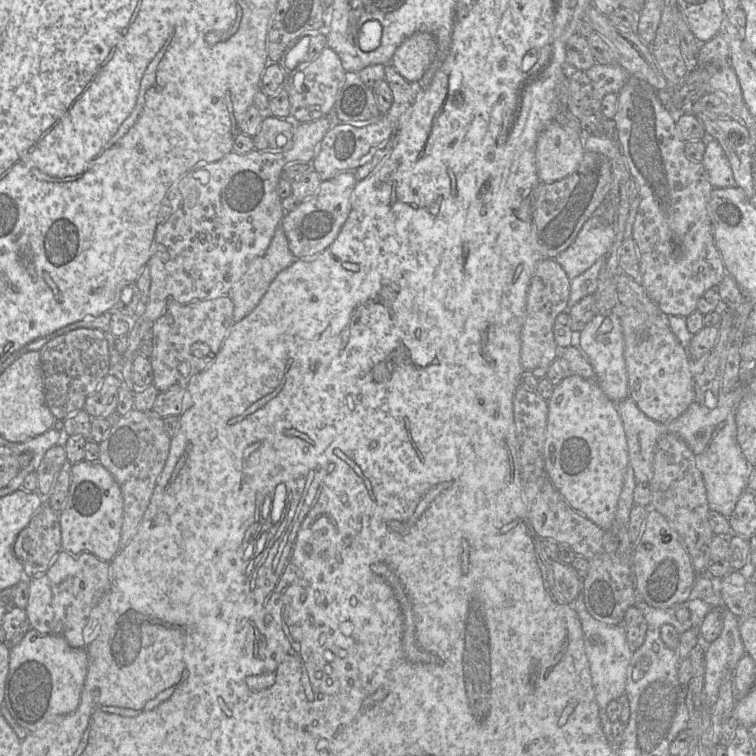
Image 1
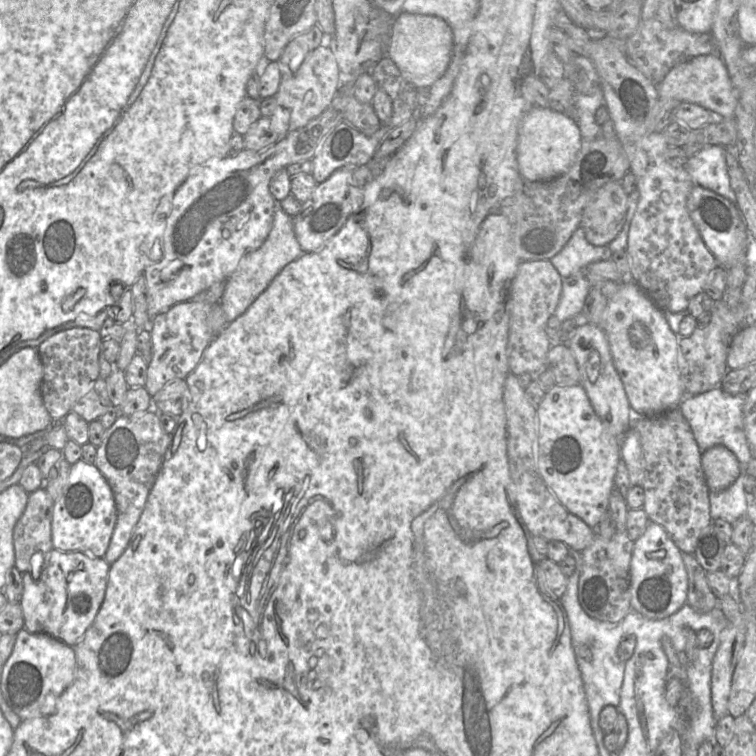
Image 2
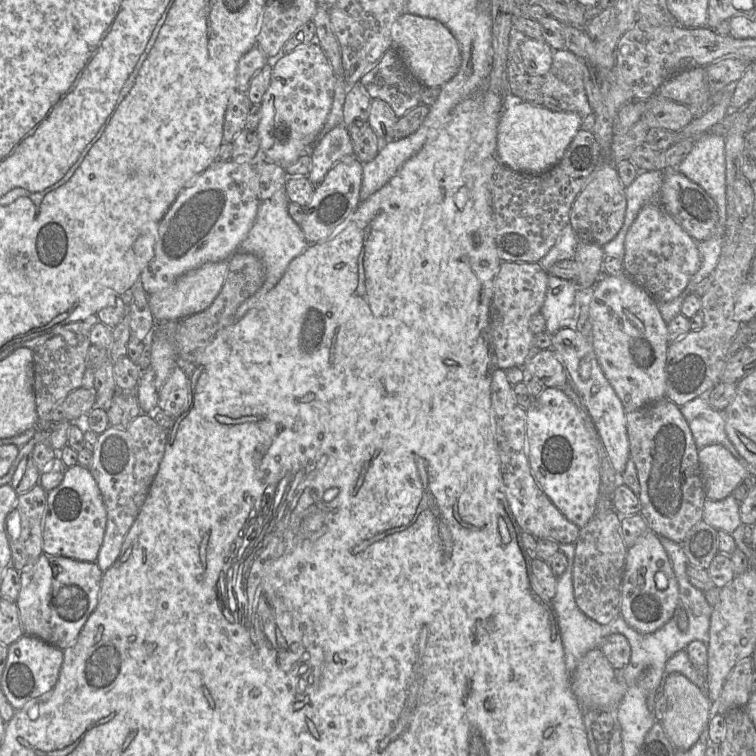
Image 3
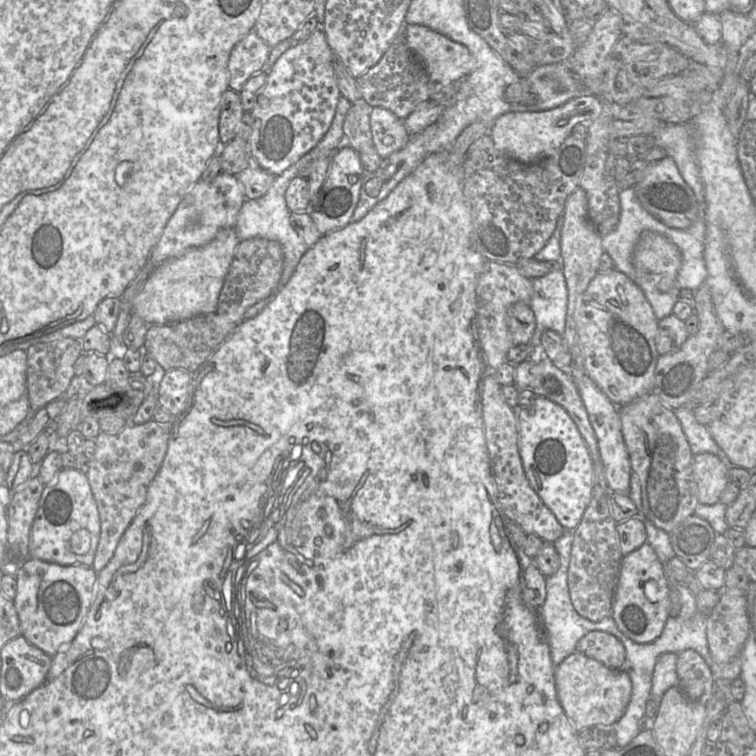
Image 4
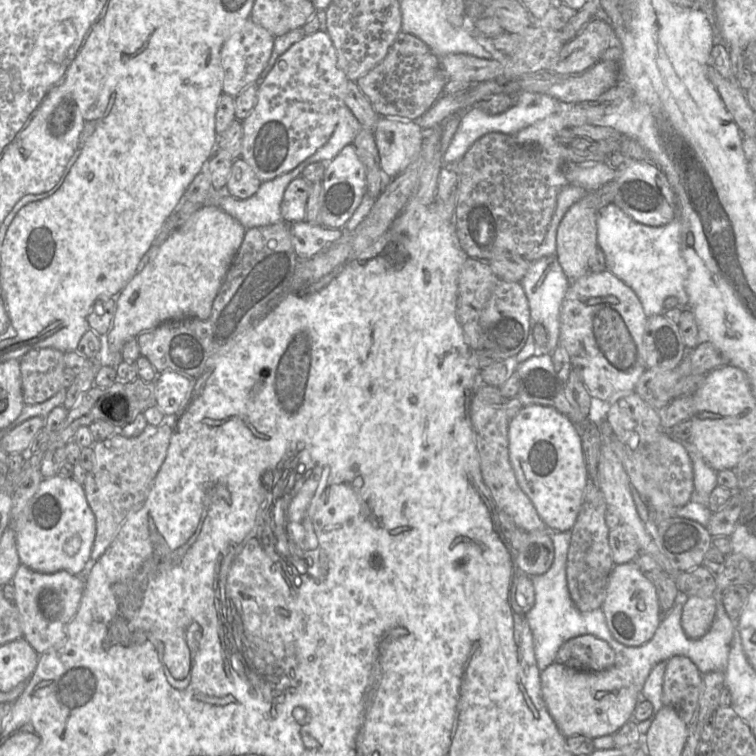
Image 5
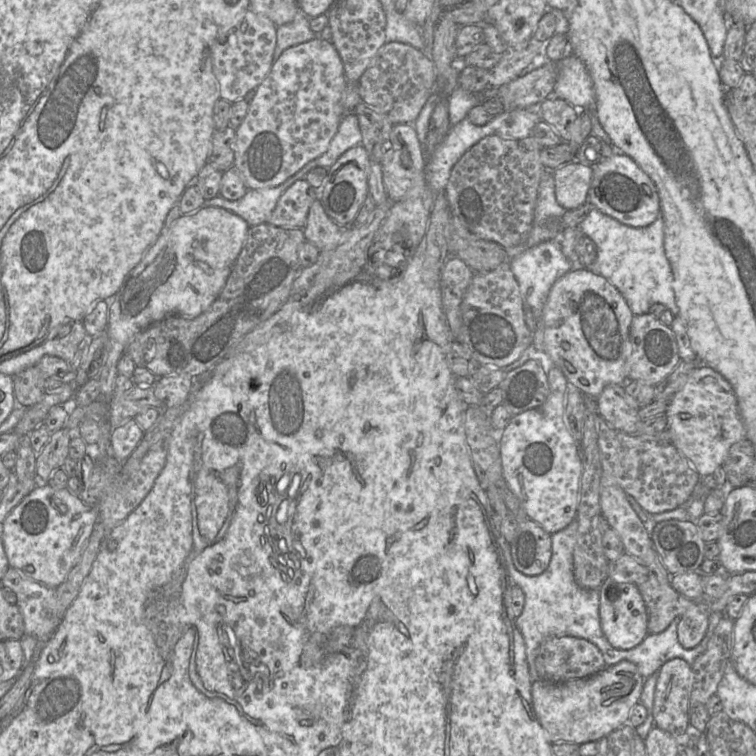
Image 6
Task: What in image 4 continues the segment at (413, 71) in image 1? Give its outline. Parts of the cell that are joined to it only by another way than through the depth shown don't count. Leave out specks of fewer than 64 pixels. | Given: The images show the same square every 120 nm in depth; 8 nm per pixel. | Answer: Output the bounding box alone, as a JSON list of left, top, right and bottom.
[404,23,475,84]

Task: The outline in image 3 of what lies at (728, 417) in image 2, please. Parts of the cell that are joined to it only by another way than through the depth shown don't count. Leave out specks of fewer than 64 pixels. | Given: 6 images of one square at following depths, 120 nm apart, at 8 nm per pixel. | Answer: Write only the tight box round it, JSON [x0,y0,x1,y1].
[680,396,748,467]

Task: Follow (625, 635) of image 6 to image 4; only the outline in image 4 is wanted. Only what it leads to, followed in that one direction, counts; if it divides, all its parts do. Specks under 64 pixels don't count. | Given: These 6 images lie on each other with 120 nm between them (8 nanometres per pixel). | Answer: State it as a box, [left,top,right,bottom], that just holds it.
[612,543,669,643]

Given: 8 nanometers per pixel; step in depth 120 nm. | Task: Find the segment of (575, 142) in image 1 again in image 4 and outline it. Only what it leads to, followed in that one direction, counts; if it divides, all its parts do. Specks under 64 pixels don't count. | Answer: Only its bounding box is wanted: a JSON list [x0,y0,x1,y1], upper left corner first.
[490,95,602,164]

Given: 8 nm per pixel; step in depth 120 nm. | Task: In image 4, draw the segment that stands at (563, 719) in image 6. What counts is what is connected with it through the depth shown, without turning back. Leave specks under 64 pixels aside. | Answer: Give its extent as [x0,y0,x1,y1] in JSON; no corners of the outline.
[553,651,632,731]

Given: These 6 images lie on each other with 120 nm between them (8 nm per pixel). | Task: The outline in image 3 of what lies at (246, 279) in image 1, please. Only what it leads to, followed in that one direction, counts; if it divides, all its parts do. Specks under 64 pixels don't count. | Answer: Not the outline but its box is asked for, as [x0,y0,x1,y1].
[234,185,310,320]

